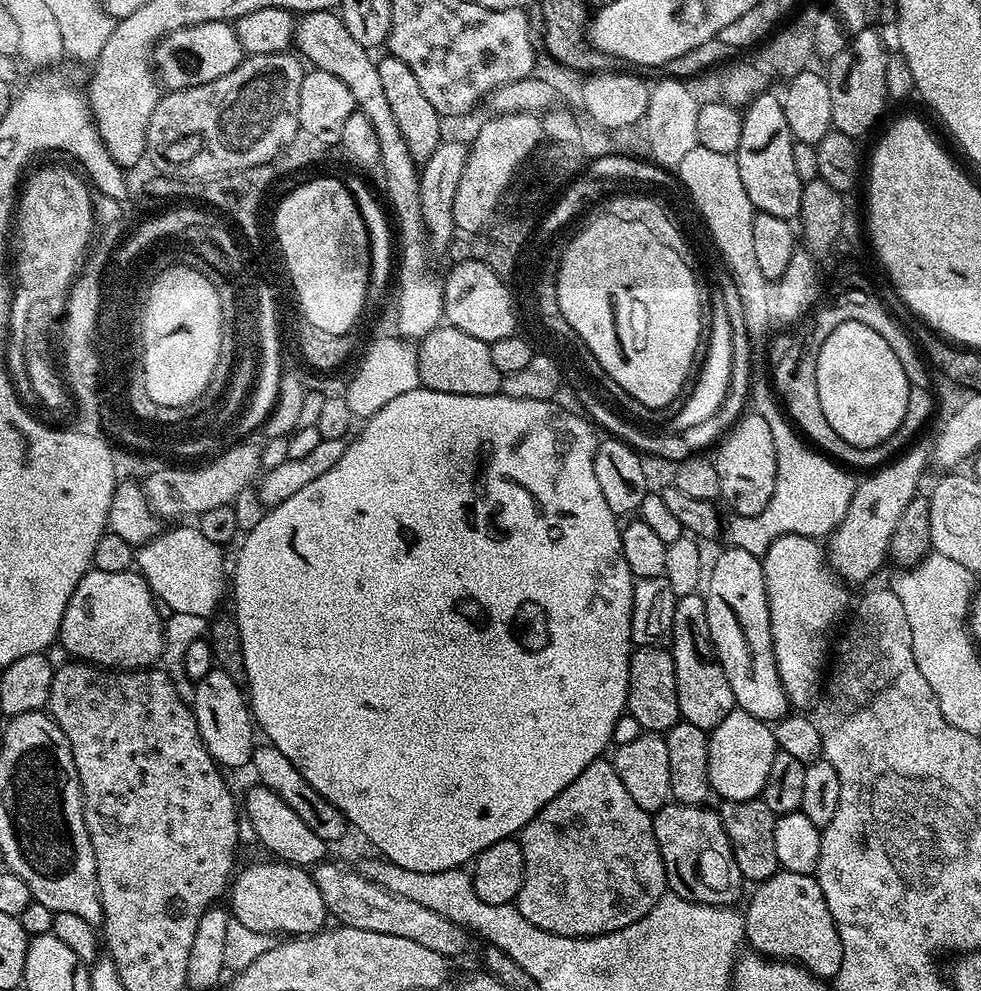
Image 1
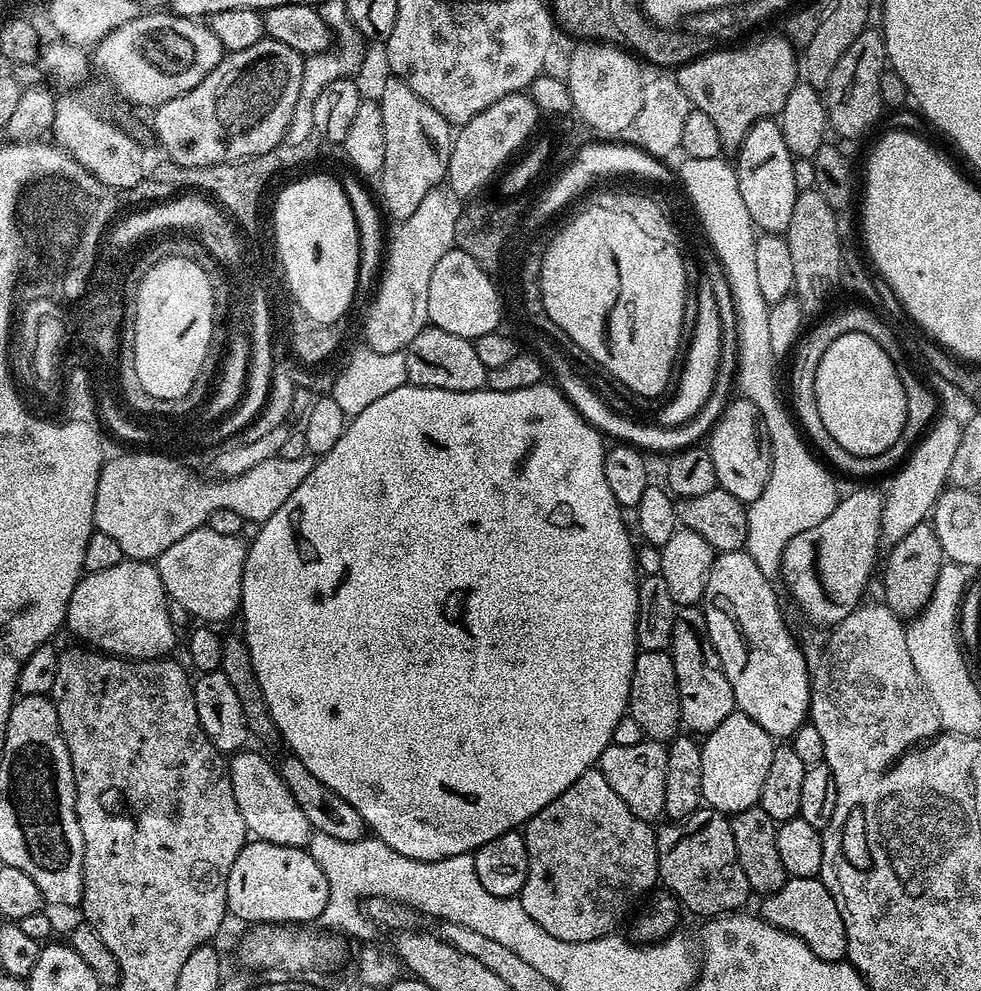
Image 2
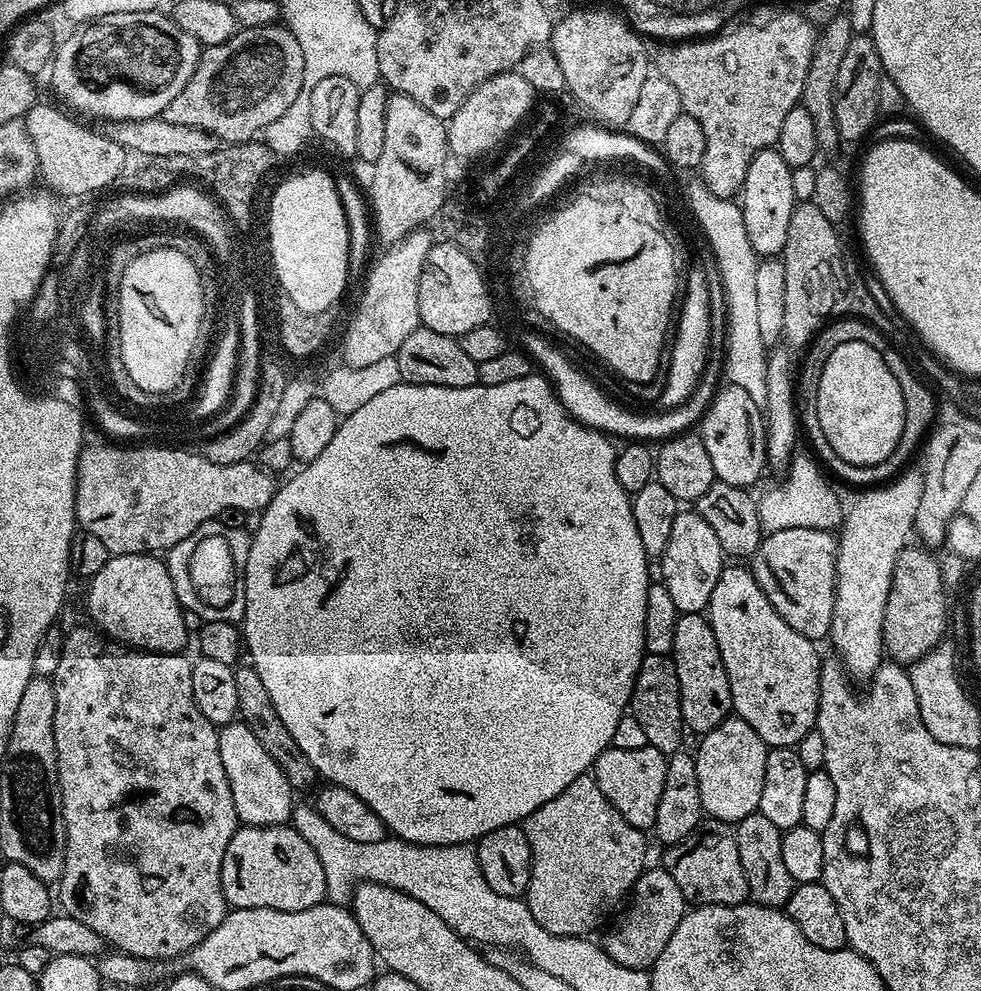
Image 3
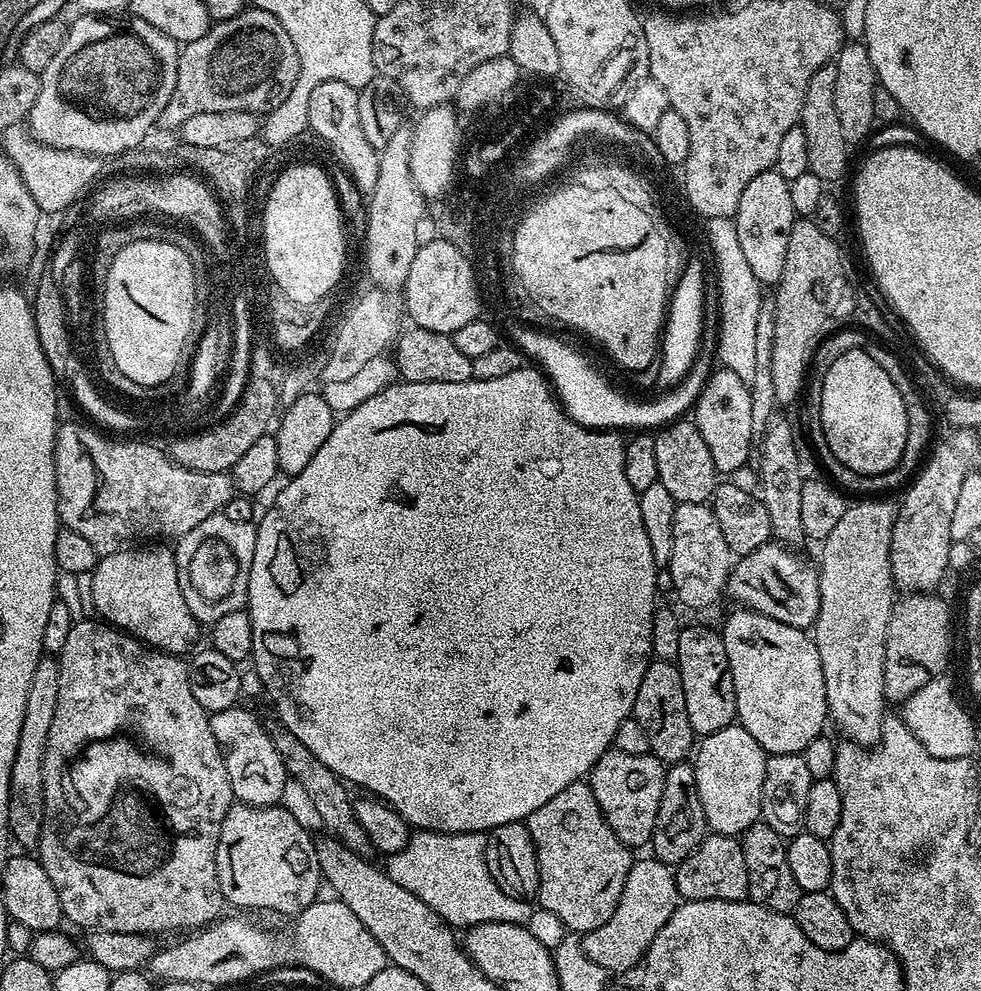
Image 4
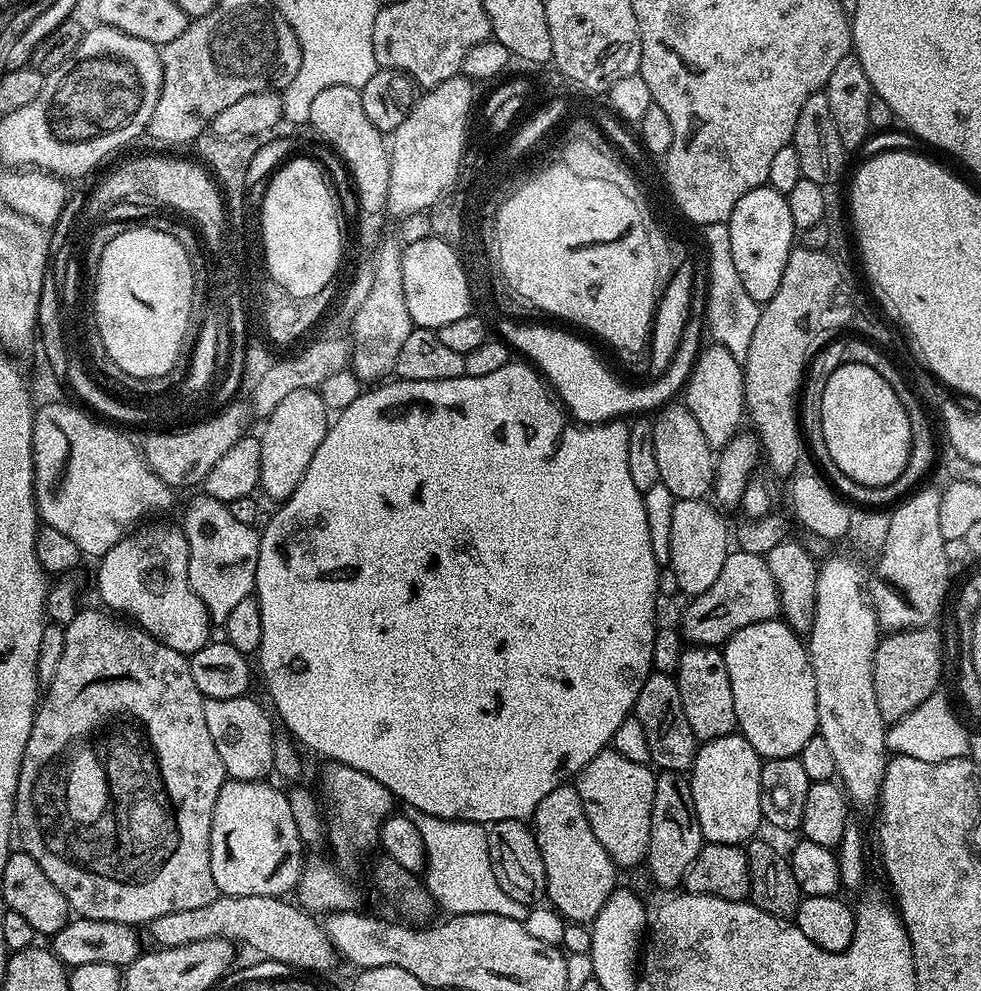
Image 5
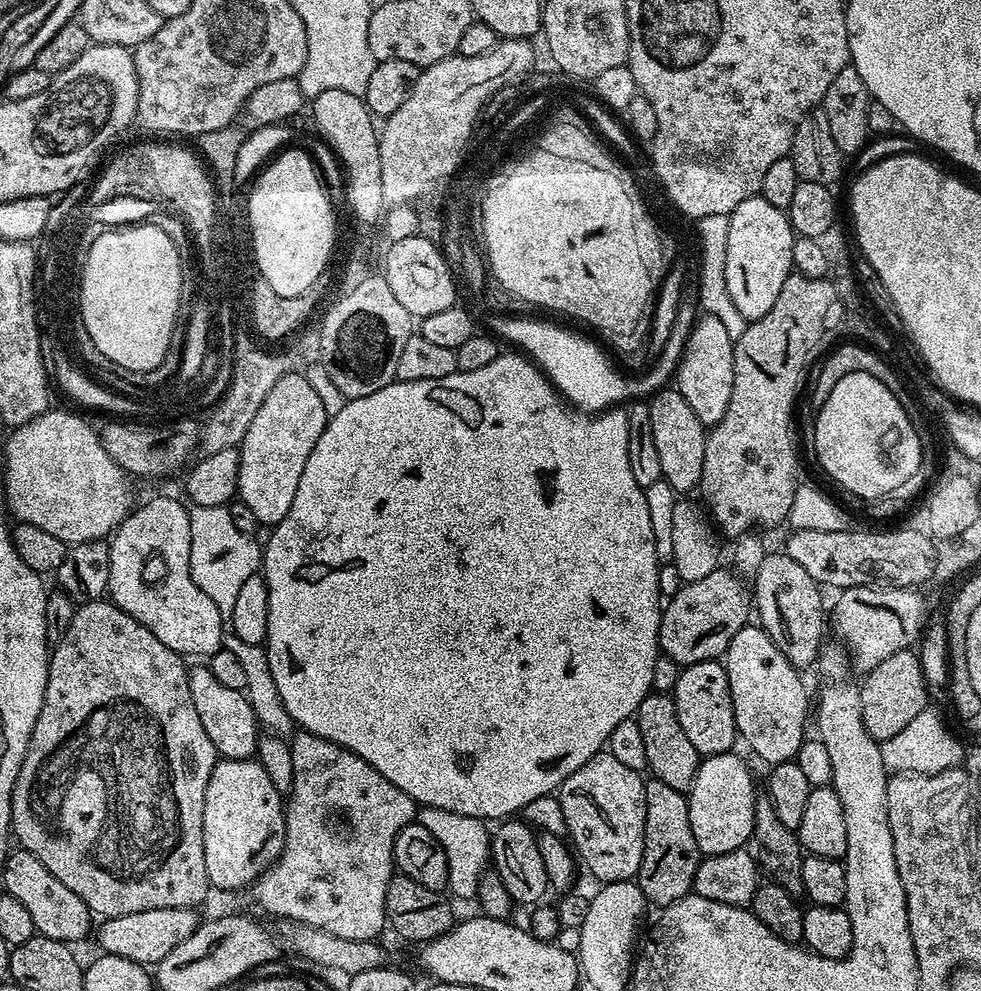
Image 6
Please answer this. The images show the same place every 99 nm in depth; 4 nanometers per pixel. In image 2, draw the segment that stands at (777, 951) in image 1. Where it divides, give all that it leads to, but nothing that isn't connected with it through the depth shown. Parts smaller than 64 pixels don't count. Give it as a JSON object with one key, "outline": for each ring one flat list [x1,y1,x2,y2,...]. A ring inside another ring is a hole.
{"outline":[[793,876,774,894,763,897,764,904,758,909,759,915,774,926,802,938,814,954,823,960,844,960,848,954,846,942,846,926,842,922,842,914,838,914,838,902,826,890,819,878,798,878]]}

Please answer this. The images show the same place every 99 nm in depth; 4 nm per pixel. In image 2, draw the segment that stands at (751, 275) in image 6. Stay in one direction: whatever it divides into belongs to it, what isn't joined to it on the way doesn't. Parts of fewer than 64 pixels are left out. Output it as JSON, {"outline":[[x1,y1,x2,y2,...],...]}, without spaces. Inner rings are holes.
{"outline":[[772,118,757,122,740,143,735,156,738,190,742,194,742,202,746,202,746,210,750,210,752,223,761,233,787,233,790,218,794,215,797,191,792,165,794,157,786,146,786,138,782,138,779,123]]}

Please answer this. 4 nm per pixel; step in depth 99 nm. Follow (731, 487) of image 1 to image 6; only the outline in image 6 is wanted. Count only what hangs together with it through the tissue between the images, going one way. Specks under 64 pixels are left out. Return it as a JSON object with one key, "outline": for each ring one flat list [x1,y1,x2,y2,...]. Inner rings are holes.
{"outline":[[704,314,690,330,686,350,676,367,674,386,686,398,686,403,698,414,698,422,711,426,722,422,726,406,730,406,730,394,734,394,734,341,726,334,726,326,718,318]]}

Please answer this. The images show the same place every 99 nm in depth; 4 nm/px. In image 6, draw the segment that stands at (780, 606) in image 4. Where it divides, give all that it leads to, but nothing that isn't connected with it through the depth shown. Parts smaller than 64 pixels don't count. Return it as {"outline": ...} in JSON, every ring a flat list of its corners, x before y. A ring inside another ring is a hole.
{"outline":[[719,566,706,578,685,583,663,605,660,613,660,651,675,664,687,666,720,660,734,634,749,623,750,596,744,593,745,581,735,571,727,568,727,572,724,568]]}

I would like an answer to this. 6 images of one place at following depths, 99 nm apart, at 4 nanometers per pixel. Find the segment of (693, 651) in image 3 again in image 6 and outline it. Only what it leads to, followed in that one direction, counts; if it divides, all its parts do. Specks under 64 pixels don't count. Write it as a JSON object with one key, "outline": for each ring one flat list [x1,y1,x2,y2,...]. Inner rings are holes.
{"outline":[[707,660,706,662,687,665,681,671,678,682,670,695,676,704,678,722,682,722,682,731,686,734,686,738,690,738,694,750,698,750,701,757,733,751,734,745,732,743,737,743,738,733,734,718,734,706,730,698,730,682,726,678,726,670,720,660]]}

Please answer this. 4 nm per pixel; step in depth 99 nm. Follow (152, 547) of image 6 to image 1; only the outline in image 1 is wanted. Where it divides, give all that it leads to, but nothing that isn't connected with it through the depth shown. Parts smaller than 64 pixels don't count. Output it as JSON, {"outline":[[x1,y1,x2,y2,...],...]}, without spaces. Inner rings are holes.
{"outline":[[89,570,66,606,58,640,77,661,113,670,143,670,155,665,163,654,164,625,159,611,158,601,139,571,106,574]]}

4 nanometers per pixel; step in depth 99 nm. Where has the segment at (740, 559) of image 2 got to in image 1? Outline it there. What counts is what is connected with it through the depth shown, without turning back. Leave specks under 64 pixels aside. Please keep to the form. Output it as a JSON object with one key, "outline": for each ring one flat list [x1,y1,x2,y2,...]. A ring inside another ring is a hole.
{"outline":[[731,546,725,549,725,552,713,562,712,573,708,572,706,576,708,592,706,591,704,601,706,602,706,622,710,630,710,638,716,648,716,656,720,659,722,670,730,682,730,690,734,690,736,707,742,709,746,714,754,714,754,718,759,720,775,722,789,715,790,705,774,658,764,565,761,557,749,554,747,550]]}

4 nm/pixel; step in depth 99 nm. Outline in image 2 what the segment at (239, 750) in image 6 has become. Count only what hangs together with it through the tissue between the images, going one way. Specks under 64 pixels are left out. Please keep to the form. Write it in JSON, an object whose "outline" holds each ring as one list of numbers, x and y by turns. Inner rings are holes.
{"outline":[[238,751,227,761,230,782,234,786,234,802,238,802,242,822,246,822,255,839,274,842,278,846,305,847,313,831,306,814,302,814,302,806,294,802,294,794,290,794,277,765,256,752,248,751]]}

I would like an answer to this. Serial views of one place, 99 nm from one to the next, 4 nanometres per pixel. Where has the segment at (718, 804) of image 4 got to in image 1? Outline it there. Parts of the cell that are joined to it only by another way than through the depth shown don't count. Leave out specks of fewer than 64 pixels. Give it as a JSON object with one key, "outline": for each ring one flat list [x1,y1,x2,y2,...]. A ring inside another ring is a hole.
{"outline":[[733,708,716,728,711,729,708,737,708,773,712,792,720,795,721,801,757,799,766,786,766,777,770,774,770,765,774,763,777,751,776,733,765,721,754,718,754,714,746,714,740,708]]}

